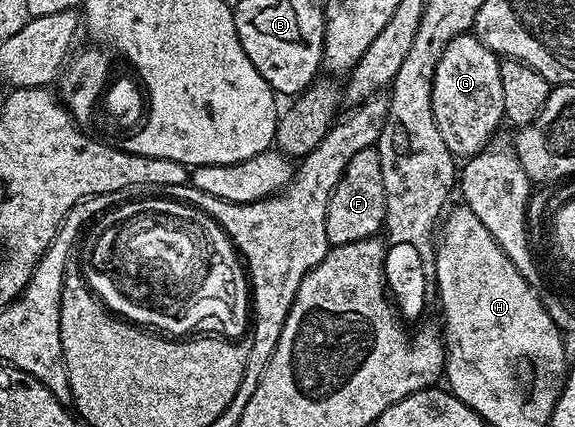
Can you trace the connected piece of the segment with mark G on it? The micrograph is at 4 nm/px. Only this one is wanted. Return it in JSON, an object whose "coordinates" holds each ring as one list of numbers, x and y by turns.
{"coordinates":[[473,32,462,33,458,37,454,37,448,43,448,47,440,55,440,63,436,67,436,73,434,75,434,82,432,83,432,115,436,115,436,127,440,127,440,135,444,135,446,140,446,146,448,151,454,154,458,159,469,159,474,156,475,153,480,153,491,144,494,132,498,129,498,124,503,124,504,118,502,112,504,111,504,90,500,87,500,67,502,61,497,53,491,51,479,37,474,36]]}

